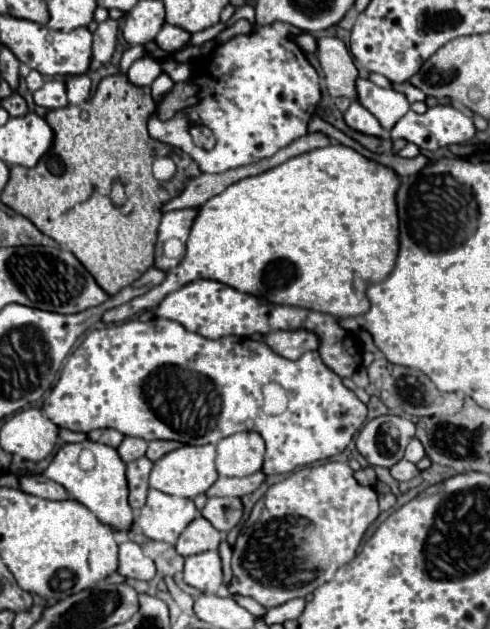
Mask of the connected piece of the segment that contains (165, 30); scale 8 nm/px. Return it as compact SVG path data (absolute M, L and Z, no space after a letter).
M163 25L161 31L155 37L155 43L159 49L163 49L165 53L175 53L177 49L181 49L187 41L189 41L189 33L181 31L179 27L173 25Z

